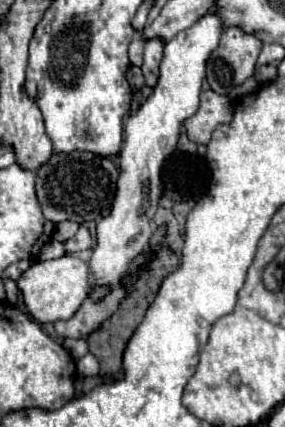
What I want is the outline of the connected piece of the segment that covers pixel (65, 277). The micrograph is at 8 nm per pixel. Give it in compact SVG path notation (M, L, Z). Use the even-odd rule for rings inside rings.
M62 255L52 261L36 261L28 271L20 275L16 283L22 291L30 315L38 323L54 323L58 319L70 319L78 311L82 301L88 297L90 271L82 259L72 255Z

